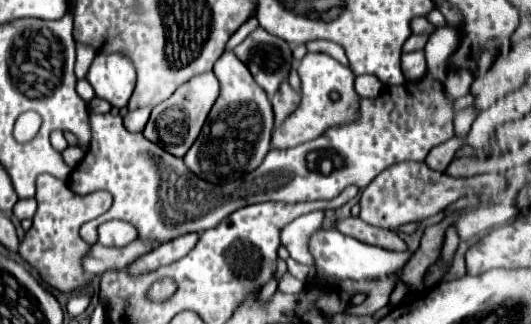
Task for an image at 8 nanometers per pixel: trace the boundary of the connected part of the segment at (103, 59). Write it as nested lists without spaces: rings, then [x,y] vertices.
[[[122,53],[96,55],[86,79],[96,91],[96,97],[106,99],[114,107],[122,109],[136,85],[136,69],[132,59]]]

